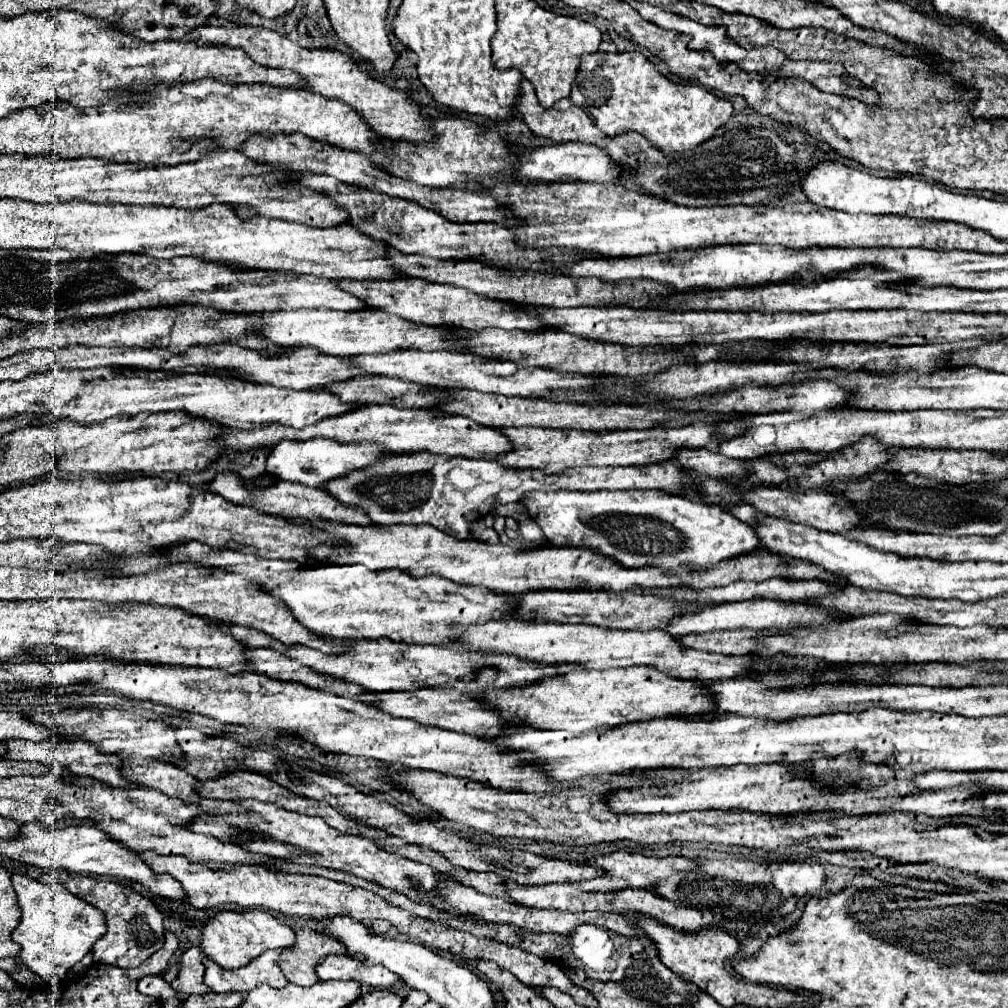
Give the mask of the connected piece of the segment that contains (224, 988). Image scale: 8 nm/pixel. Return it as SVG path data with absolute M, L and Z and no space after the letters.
M271 950L263 952L255 960L251 960L247 966L225 972L219 968L213 960L203 958L205 964L205 982L213 992L239 992L247 994L249 990L257 988L259 984L269 984L273 988L283 988L289 980L283 976L279 968L279 956L283 950Z

